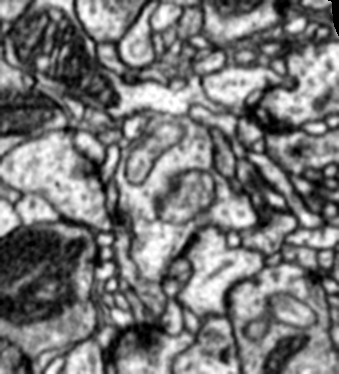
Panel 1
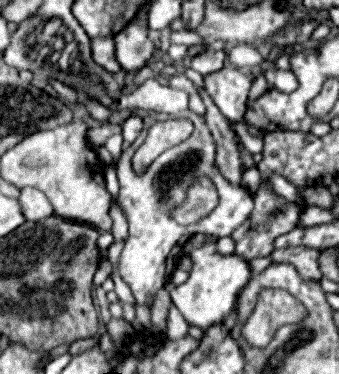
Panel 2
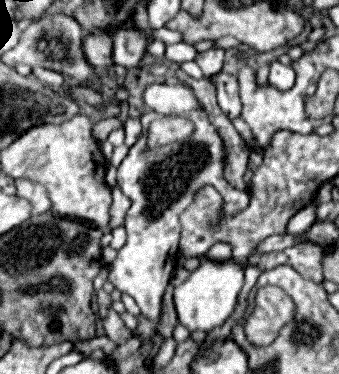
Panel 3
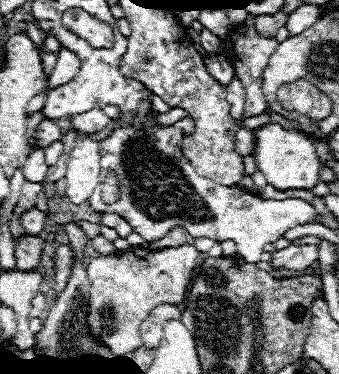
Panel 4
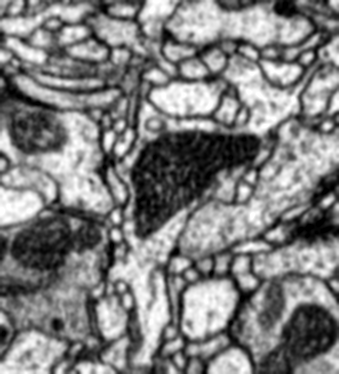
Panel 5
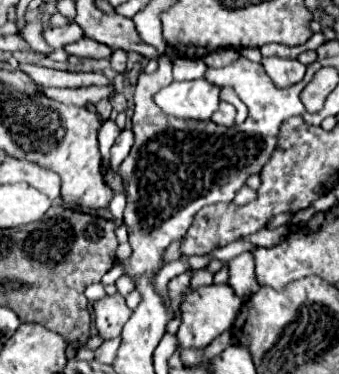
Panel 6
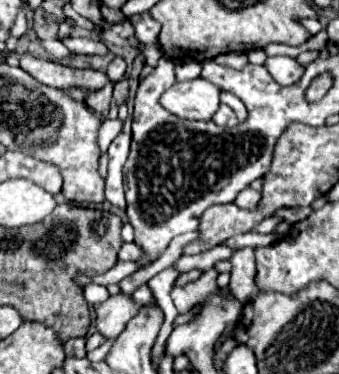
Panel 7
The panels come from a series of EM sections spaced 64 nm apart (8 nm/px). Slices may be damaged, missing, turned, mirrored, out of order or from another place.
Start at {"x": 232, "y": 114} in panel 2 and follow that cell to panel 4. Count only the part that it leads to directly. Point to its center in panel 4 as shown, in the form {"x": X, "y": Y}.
{"x": 95, "y": 120}

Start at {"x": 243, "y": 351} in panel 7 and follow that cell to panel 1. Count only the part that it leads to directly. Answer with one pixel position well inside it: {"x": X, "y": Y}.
{"x": 212, "y": 363}

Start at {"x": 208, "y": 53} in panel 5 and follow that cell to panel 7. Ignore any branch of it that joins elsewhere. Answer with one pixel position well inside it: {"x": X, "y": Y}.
{"x": 237, "y": 62}

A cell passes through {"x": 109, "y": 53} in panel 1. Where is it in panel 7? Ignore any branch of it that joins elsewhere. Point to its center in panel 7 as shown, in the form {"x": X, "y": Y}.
{"x": 79, "y": 46}

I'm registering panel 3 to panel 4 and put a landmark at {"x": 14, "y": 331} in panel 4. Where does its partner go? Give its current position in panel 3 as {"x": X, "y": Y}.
{"x": 13, "y": 44}

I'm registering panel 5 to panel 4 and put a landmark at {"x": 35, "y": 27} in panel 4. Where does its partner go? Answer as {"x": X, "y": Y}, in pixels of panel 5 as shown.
{"x": 317, "y": 39}

